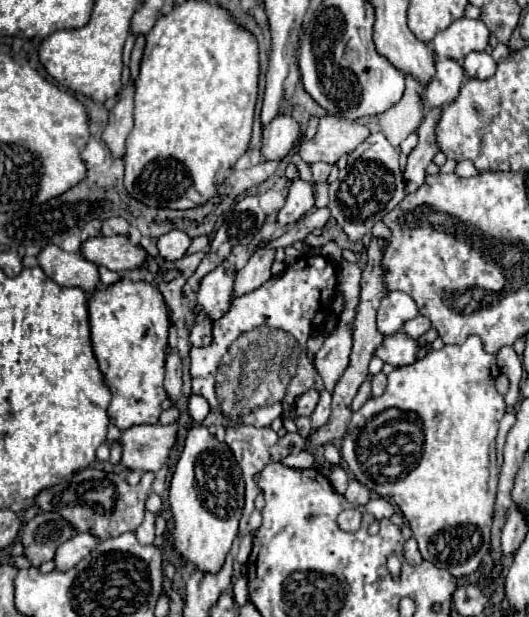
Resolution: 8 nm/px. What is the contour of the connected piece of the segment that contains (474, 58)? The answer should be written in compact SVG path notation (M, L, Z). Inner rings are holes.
M472 51L464 59L464 71L468 77L486 79L486 77L492 77L496 73L496 61L492 59L490 53Z

